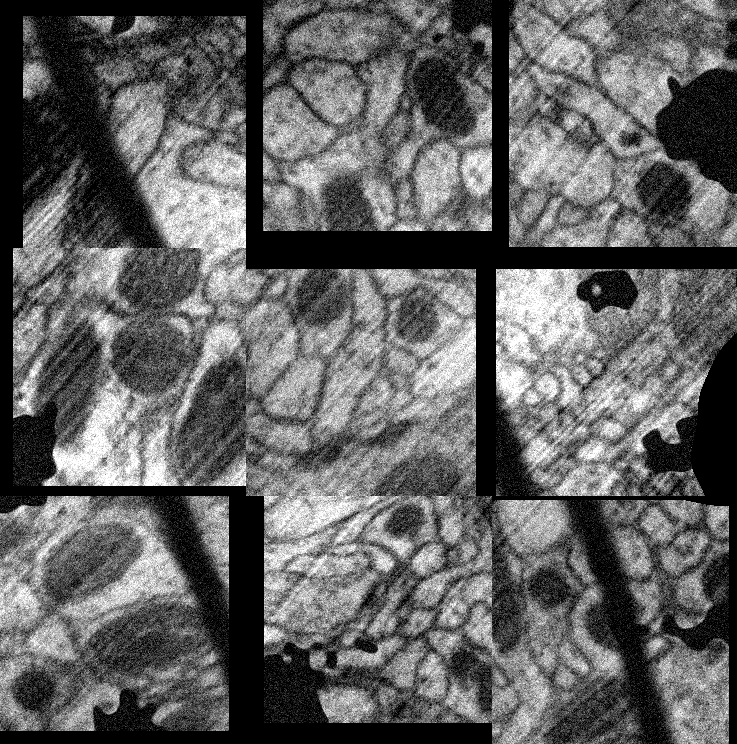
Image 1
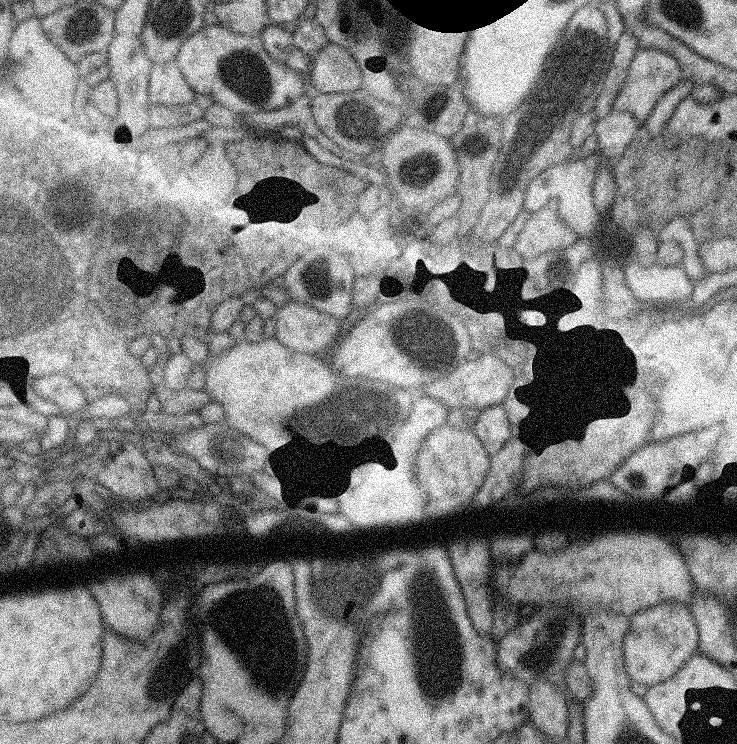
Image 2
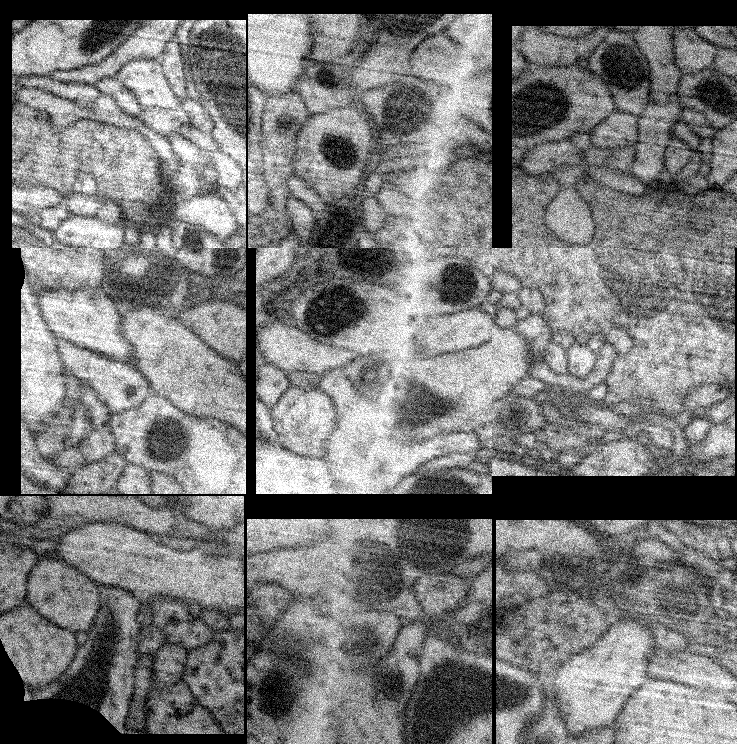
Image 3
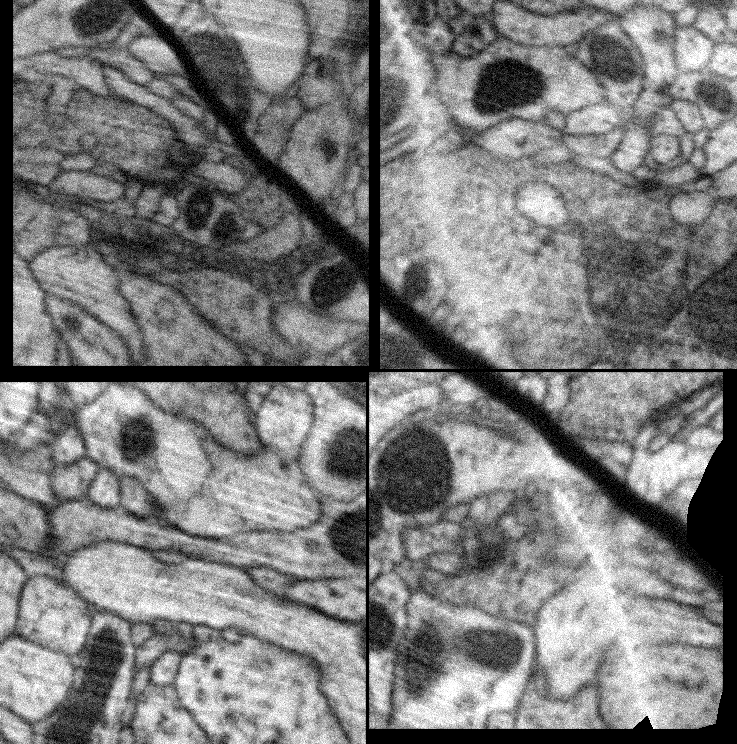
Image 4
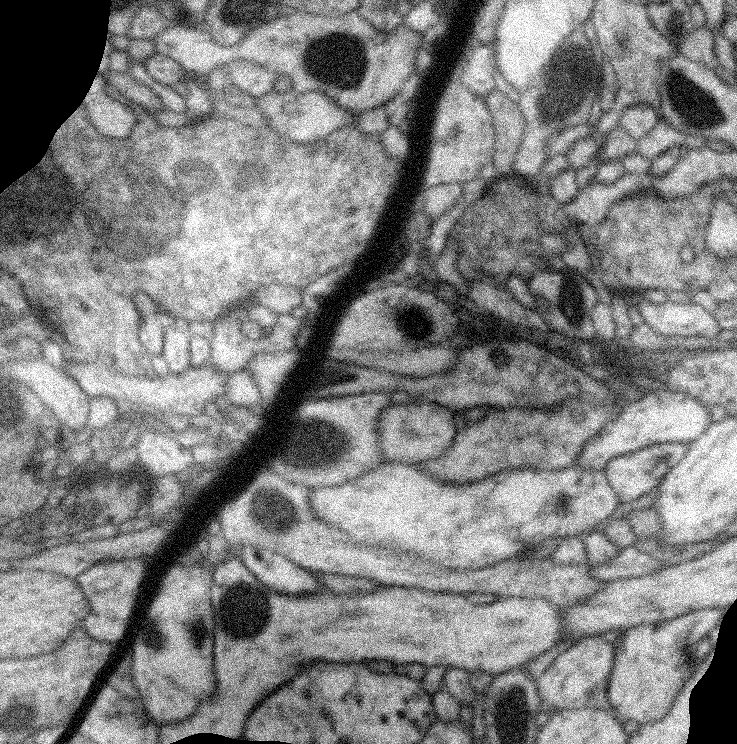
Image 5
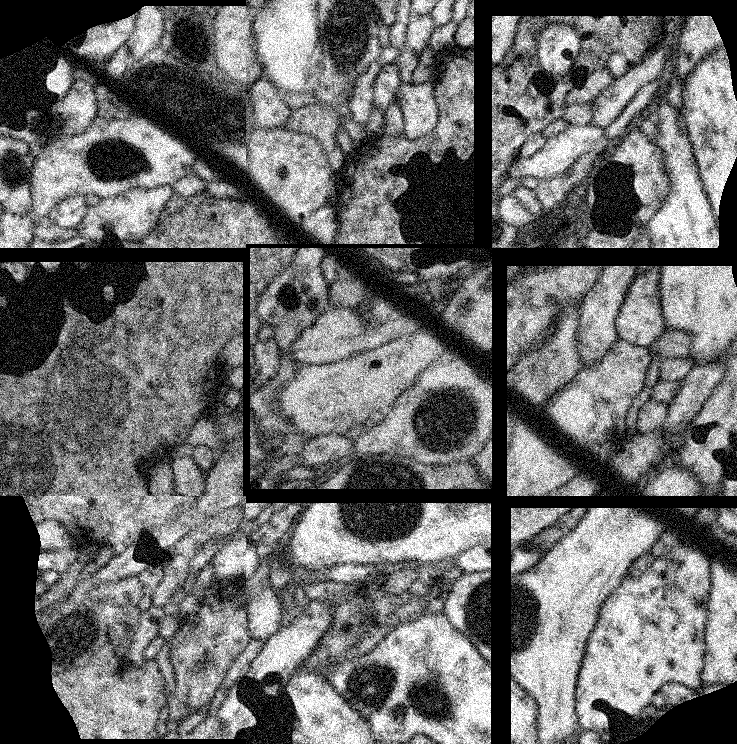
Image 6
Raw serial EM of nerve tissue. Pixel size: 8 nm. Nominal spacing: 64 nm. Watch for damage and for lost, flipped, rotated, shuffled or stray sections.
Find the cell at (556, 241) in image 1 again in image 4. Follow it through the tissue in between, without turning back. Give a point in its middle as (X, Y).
(71, 484)

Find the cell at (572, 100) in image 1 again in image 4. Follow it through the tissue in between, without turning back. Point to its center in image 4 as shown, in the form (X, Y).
(97, 352)

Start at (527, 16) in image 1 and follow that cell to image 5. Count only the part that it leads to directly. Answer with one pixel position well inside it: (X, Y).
(667, 416)

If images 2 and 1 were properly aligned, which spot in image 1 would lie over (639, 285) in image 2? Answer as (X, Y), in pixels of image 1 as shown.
(379, 666)

